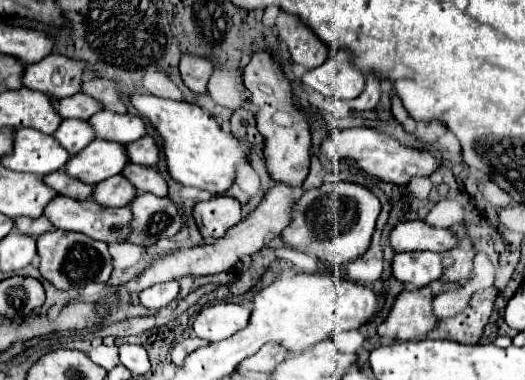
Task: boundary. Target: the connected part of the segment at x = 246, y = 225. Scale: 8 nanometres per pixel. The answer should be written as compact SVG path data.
M276 184L272 190L266 192L266 196L258 204L258 208L248 218L244 218L240 224L230 228L230 232L226 232L226 236L222 236L220 240L214 240L212 244L200 244L194 248L184 248L174 254L160 256L156 262L152 262L152 266L134 280L138 284L138 290L150 288L152 284L158 284L158 282L178 280L182 276L206 276L206 274L218 274L218 272L226 272L226 270L234 268L242 256L256 254L264 246L264 238L270 232L280 234L290 224L296 196L298 196L298 192L294 188L290 188L286 184Z

